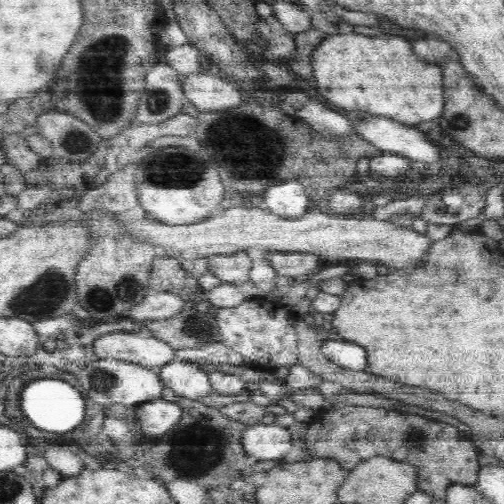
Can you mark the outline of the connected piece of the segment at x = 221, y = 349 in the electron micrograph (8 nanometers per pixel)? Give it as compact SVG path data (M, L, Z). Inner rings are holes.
M222 341L206 343L205 345L200 345L198 348L184 348L178 349L175 352L174 361L188 361L194 364L232 364L234 366L244 365L245 358L238 354L232 348L227 348Z

